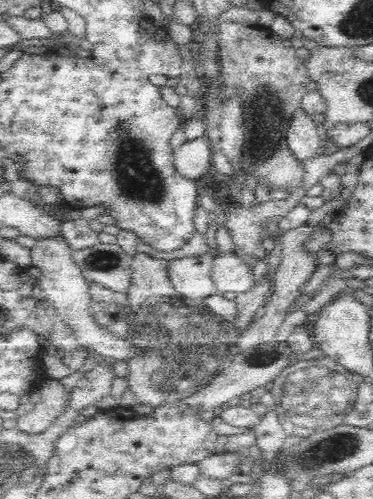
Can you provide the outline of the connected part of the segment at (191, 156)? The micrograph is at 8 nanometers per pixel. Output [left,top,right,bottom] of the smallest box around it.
[172,133,211,180]

